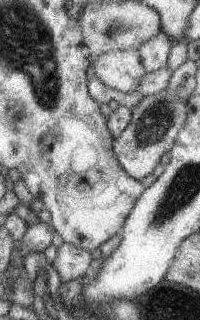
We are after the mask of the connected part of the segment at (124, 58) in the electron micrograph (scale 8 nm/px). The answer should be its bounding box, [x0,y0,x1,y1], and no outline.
[93,50,145,93]

